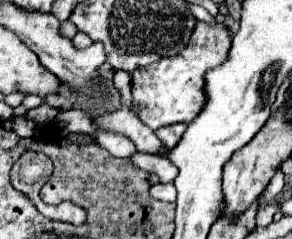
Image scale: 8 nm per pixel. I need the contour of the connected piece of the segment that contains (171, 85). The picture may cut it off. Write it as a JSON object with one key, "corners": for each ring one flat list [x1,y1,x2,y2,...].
{"corners":[[195,23,195,33,191,33,191,41,187,47,175,57,163,57,155,61,155,65,147,65,133,73,133,101,141,105,139,119,151,127,153,131,171,125,171,123,191,123,199,109,203,109,203,101,207,95,203,93,205,73,215,69,227,59,231,47,231,29,225,23]]}

